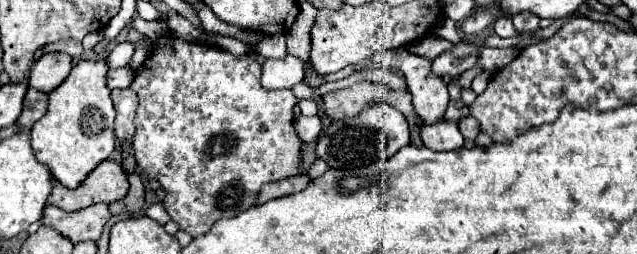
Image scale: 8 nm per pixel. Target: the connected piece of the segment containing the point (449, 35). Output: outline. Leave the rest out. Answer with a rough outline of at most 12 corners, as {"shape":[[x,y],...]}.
{"shape":[[444,16],[438,36],[454,44],[466,42],[456,24]]}

